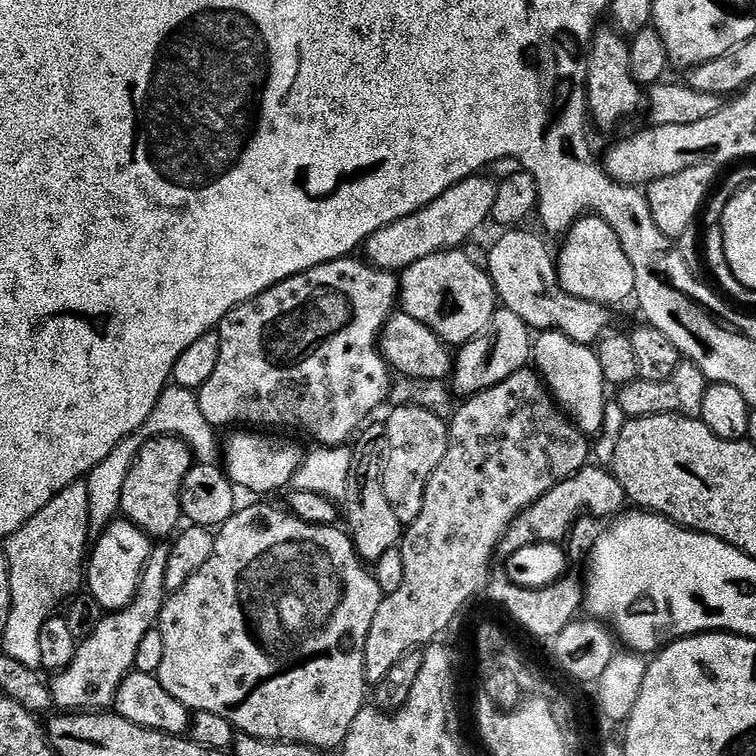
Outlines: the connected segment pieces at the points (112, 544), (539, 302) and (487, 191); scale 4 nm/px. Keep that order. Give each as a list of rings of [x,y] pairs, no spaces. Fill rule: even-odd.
[[[117,518],[95,537],[94,547],[86,561],[86,592],[93,596],[105,613],[121,612],[132,605],[140,588],[140,579],[154,547],[153,541],[129,520]]]
[[[508,230],[503,233],[504,237],[488,252],[488,264],[486,271],[491,278],[499,303],[503,307],[514,310],[522,322],[526,322],[533,330],[551,330],[562,332],[574,338],[579,344],[595,345],[601,336],[605,335],[613,327],[611,307],[603,304],[595,304],[589,300],[579,300],[560,287],[559,275],[554,271],[554,256],[548,253],[548,248],[532,232],[520,232],[524,230]]]
[[[477,174],[453,188],[447,188],[434,202],[422,210],[378,230],[366,245],[367,263],[387,272],[403,273],[404,269],[435,252],[450,252],[464,243],[485,223],[489,223],[494,210],[497,181],[487,180],[487,175]]]

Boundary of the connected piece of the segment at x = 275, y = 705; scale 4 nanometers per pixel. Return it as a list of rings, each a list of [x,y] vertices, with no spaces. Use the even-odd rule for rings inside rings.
[[[252,504],[249,508],[241,507],[225,524],[221,524],[215,533],[214,554],[202,570],[198,570],[177,592],[171,593],[164,601],[160,612],[158,631],[162,634],[162,643],[166,646],[166,658],[158,673],[160,685],[182,706],[193,713],[219,714],[226,718],[237,733],[253,736],[259,740],[292,740],[296,744],[308,744],[311,748],[327,750],[339,749],[344,743],[346,734],[366,706],[364,700],[364,651],[366,638],[370,634],[370,622],[378,614],[382,593],[375,575],[366,569],[365,561],[356,553],[356,546],[351,535],[343,527],[326,524],[307,524],[302,522],[291,511],[283,507],[275,508],[272,504]]]

